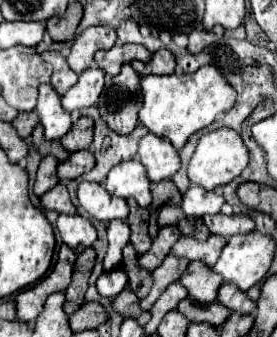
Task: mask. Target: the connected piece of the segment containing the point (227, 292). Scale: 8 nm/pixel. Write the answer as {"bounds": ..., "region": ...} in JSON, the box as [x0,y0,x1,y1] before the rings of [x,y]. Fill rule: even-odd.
{"bounds":[217,284,255,314],"region":[[[221,284],[217,302],[229,308],[231,312],[239,312],[239,314],[251,314],[255,310],[255,302],[249,300],[245,292],[233,288],[233,284]]]}

